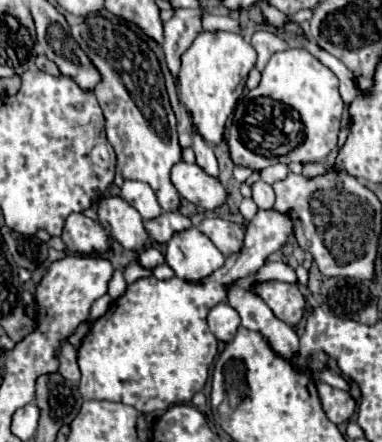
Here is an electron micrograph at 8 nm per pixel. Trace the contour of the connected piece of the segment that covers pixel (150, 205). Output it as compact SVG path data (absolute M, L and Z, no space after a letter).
M125 180L121 186L121 198L127 200L145 220L157 218L157 214L161 214L161 206L157 202L157 196L151 190L151 186L145 182Z

